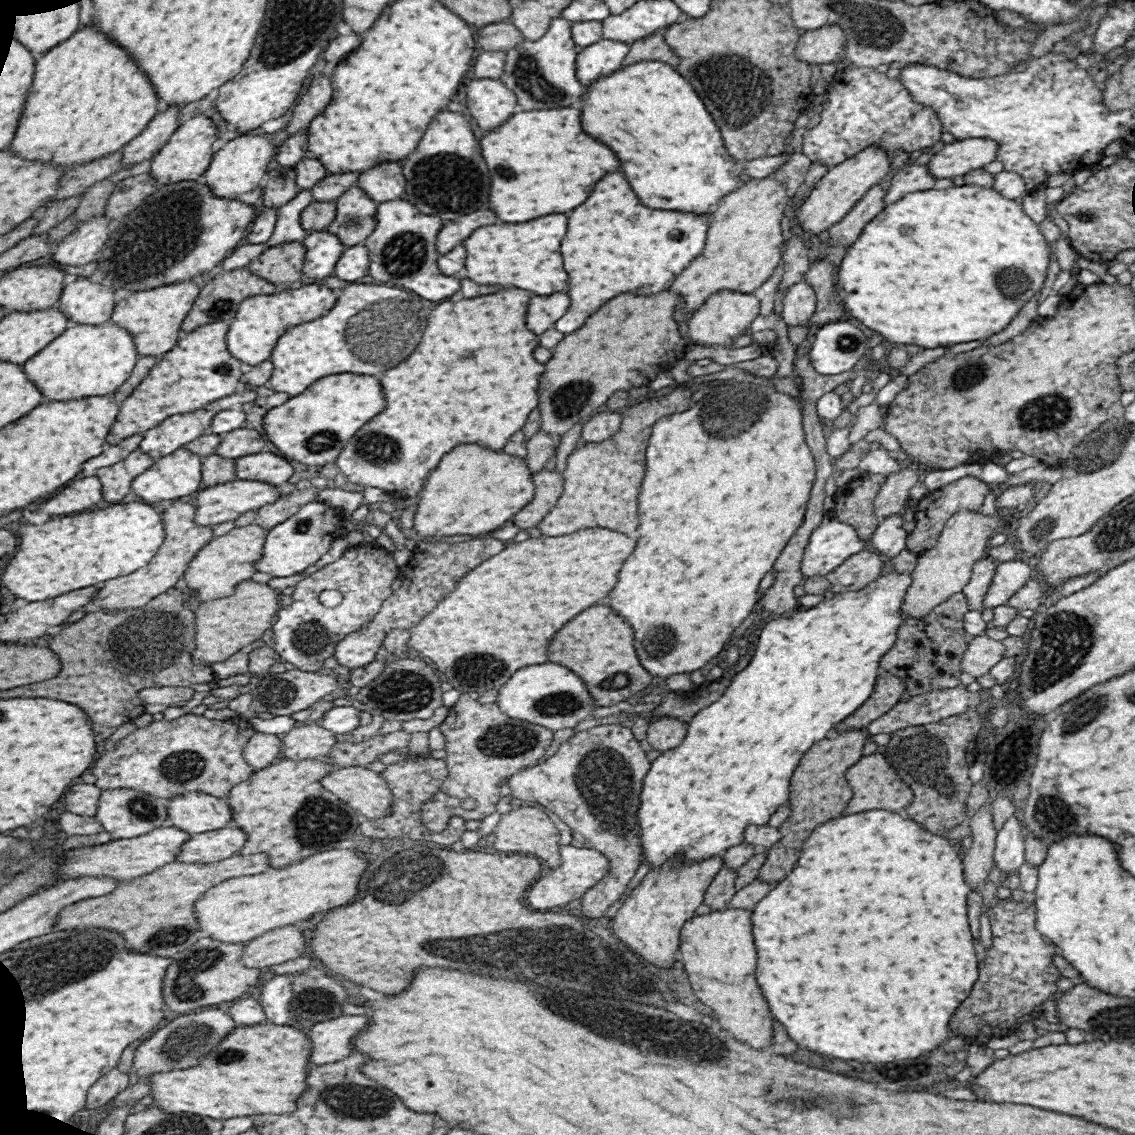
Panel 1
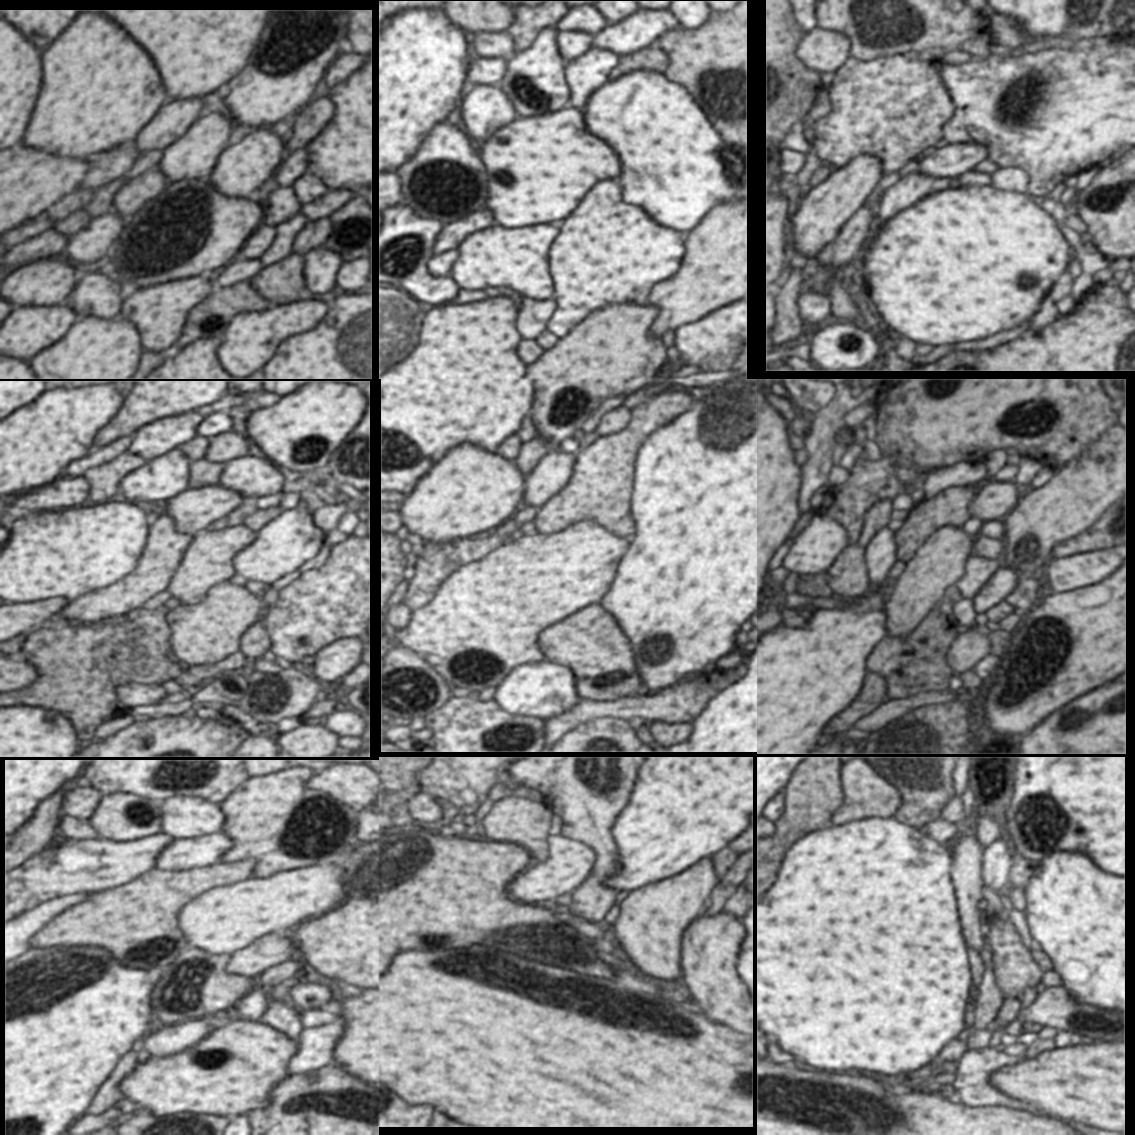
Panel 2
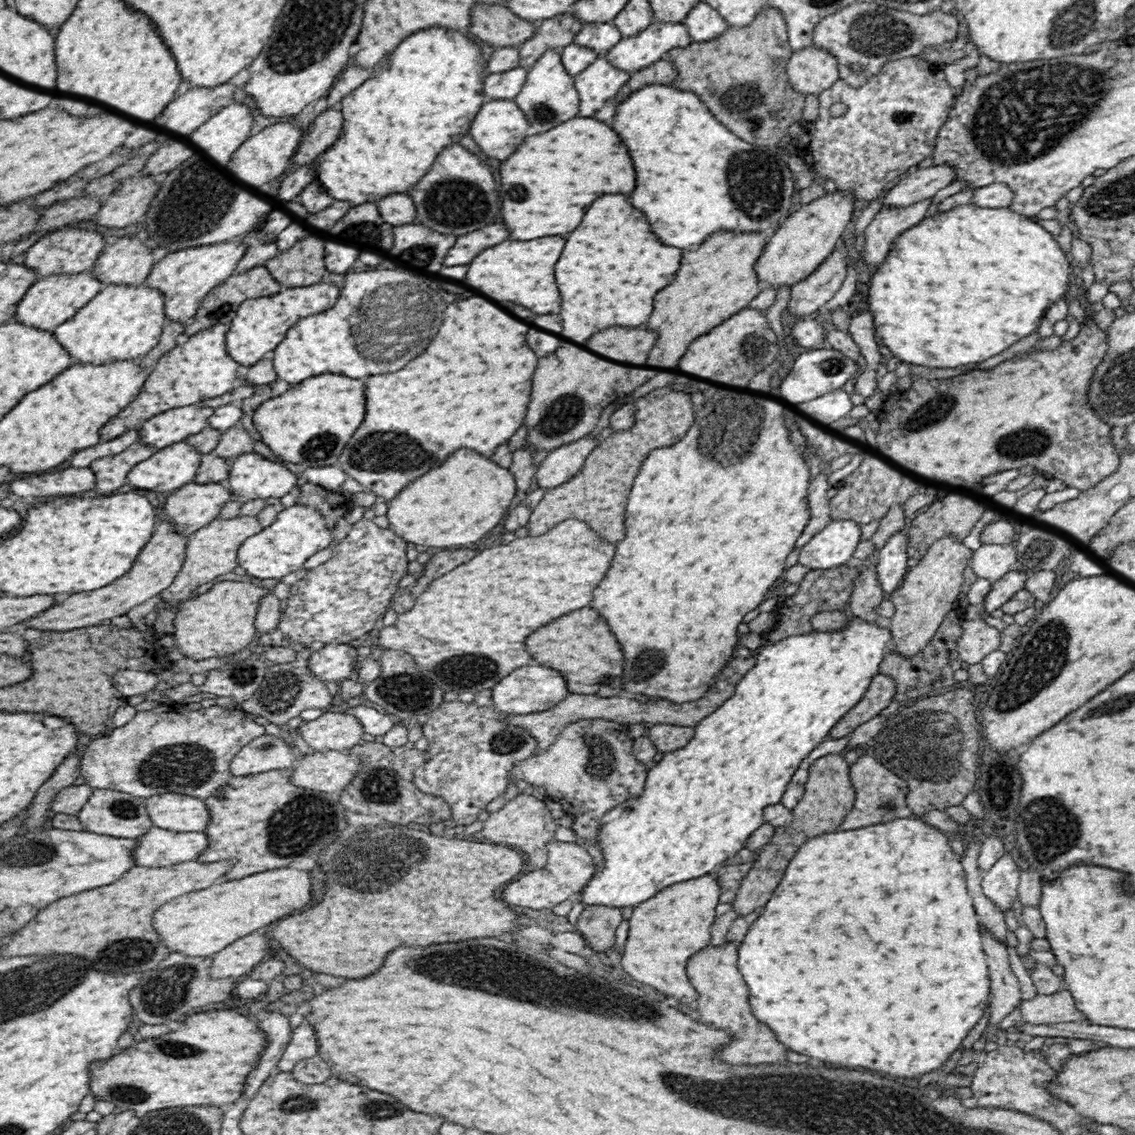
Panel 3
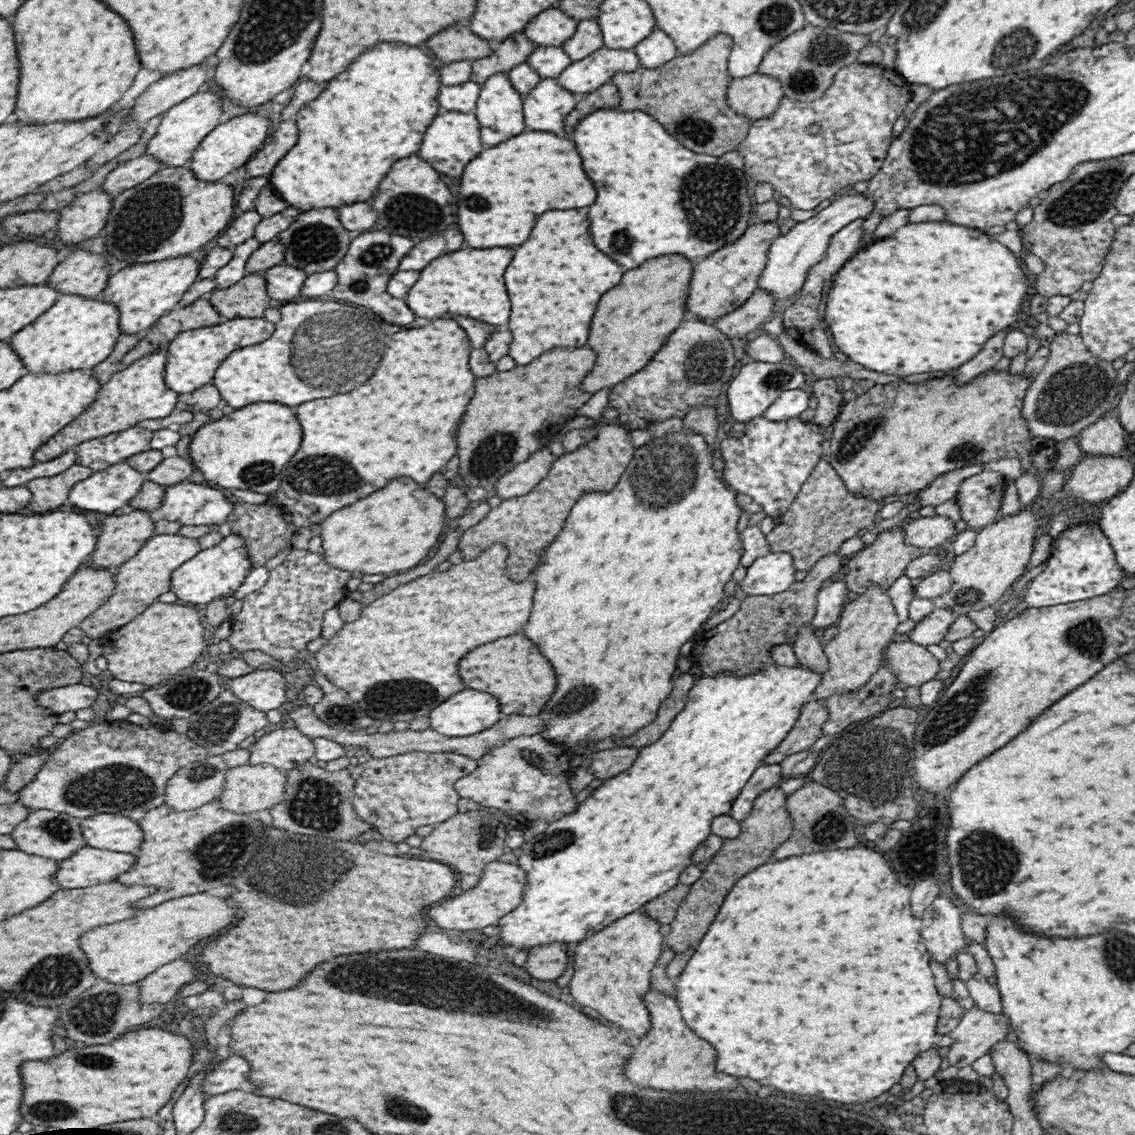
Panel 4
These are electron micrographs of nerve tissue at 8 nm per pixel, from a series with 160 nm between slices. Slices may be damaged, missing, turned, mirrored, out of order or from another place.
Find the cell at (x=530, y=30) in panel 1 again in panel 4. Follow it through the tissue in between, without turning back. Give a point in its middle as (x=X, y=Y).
(x=513, y=51)

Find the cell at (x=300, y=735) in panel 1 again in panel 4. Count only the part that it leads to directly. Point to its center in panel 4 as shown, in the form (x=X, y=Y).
(x=287, y=749)

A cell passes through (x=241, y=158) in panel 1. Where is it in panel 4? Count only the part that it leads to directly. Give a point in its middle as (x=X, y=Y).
(x=230, y=145)

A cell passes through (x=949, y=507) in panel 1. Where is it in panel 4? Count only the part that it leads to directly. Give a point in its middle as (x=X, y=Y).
(x=882, y=562)

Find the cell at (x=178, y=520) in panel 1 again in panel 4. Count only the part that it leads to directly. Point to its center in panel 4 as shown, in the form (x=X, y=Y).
(x=93, y=587)

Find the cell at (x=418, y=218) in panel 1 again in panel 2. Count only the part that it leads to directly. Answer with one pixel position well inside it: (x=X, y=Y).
(x=397, y=255)

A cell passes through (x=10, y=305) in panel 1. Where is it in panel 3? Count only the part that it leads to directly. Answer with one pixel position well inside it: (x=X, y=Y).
(x=67, y=251)

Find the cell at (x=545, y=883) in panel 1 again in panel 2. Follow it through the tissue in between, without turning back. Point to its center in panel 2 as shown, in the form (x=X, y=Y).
(x=569, y=863)

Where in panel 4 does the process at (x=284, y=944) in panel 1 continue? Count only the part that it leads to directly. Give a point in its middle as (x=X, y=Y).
(x=159, y=988)

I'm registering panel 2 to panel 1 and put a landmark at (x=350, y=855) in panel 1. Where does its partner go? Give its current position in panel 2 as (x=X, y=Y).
(x=355, y=858)

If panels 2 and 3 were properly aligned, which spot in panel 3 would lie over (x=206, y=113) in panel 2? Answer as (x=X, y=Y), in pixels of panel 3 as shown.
(x=206, y=118)

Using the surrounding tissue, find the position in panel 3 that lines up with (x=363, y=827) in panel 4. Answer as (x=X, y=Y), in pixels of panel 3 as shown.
(x=421, y=807)

